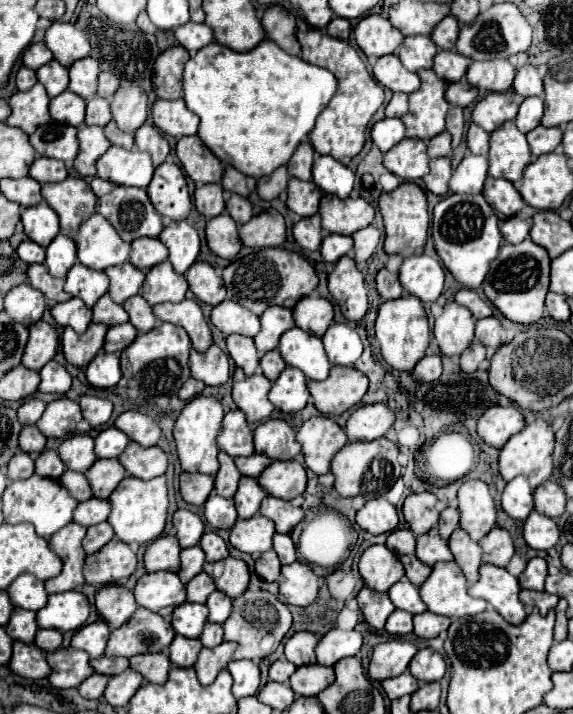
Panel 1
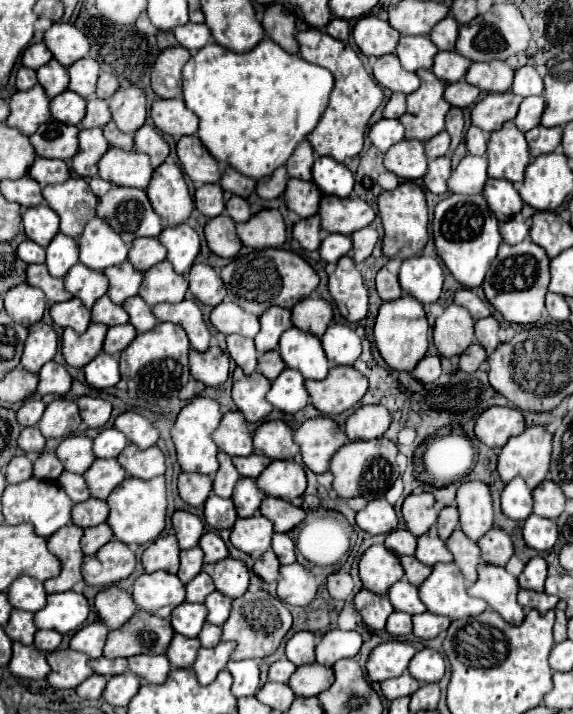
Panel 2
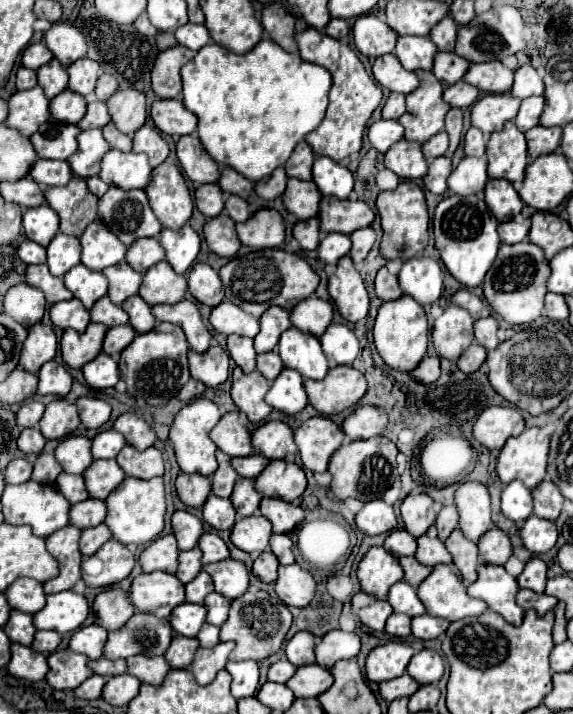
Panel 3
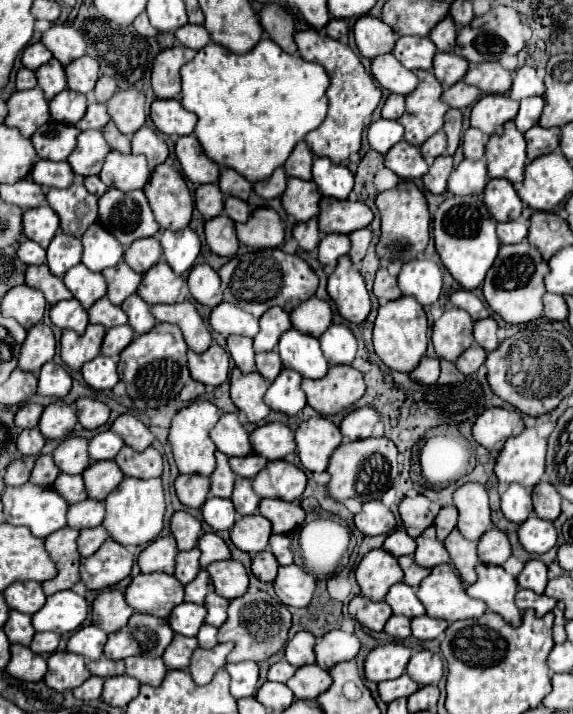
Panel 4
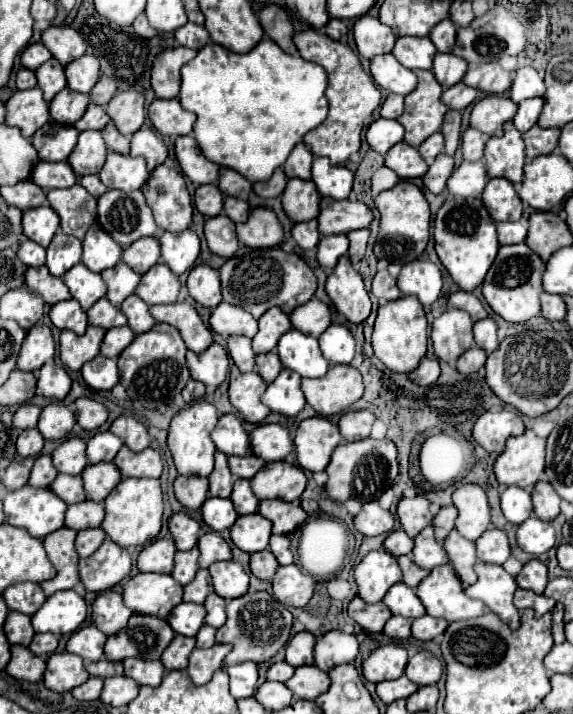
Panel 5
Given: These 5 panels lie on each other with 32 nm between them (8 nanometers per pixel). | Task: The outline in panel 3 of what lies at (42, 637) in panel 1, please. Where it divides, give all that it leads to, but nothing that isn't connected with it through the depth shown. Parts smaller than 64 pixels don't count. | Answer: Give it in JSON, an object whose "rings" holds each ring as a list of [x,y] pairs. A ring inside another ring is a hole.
{"rings":[[[36,632],[36,638],[32,642],[32,650],[40,652],[40,654],[52,654],[60,644],[60,634],[58,632]]]}

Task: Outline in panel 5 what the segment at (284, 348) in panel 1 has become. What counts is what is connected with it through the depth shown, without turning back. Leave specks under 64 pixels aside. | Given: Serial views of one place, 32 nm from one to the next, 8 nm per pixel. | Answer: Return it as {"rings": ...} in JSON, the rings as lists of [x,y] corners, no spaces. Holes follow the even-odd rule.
{"rings":[[[294,328],[280,338],[276,350],[282,366],[298,372],[304,378],[322,378],[328,370],[328,362],[318,348],[318,340]]]}

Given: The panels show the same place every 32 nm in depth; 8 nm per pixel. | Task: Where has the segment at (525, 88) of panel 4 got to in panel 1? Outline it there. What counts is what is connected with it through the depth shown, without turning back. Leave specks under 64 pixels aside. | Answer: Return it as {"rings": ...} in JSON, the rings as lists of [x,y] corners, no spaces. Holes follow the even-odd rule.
{"rings":[[[526,64],[522,68],[516,70],[516,78],[514,78],[514,86],[512,90],[524,98],[528,96],[542,96],[542,76],[538,74],[538,70],[532,64]]]}

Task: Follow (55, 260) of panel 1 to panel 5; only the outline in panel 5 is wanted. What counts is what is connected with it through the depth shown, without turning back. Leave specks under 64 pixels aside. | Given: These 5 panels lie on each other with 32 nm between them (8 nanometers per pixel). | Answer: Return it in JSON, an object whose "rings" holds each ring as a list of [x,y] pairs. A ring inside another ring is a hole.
{"rings":[[[58,232],[46,248],[46,266],[54,276],[62,276],[82,258],[82,242],[74,236]]]}

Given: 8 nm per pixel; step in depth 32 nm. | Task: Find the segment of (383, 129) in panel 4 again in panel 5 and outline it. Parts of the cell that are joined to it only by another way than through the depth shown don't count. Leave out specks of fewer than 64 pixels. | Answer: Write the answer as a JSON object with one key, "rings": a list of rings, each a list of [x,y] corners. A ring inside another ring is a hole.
{"rings":[[[378,118],[366,130],[366,140],[370,148],[376,150],[378,154],[386,154],[394,144],[402,142],[402,138],[404,138],[404,128],[396,120]]]}

